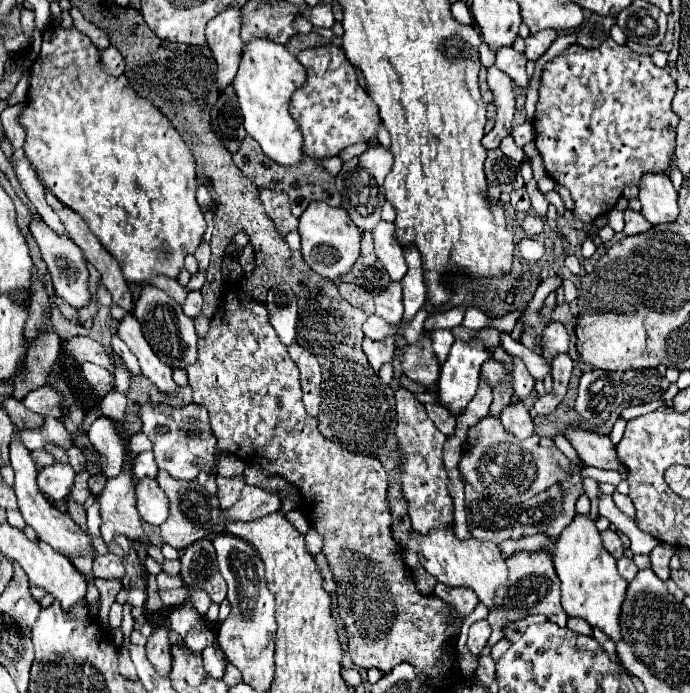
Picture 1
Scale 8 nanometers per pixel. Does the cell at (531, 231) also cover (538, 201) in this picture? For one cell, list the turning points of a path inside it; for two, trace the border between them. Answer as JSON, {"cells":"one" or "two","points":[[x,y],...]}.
{"cells":"two","points":[[531,210],[534,211],[534,213],[537,213],[539,216],[545,218]]}

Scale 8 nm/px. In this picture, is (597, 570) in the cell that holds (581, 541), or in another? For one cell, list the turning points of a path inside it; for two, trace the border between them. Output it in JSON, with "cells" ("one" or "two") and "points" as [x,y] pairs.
{"cells":"one","points":[[586,577]]}

